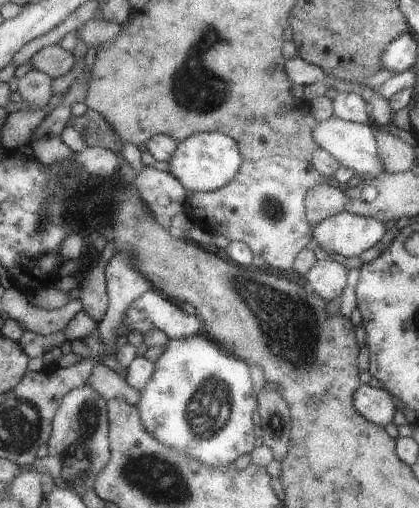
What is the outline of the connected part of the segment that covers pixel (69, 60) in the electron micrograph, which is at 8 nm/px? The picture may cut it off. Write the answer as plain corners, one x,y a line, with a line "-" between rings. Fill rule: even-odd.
60,43
49,44
49,46
42,48
33,56
33,59
35,68
54,78
67,75
77,63
75,55
66,50

